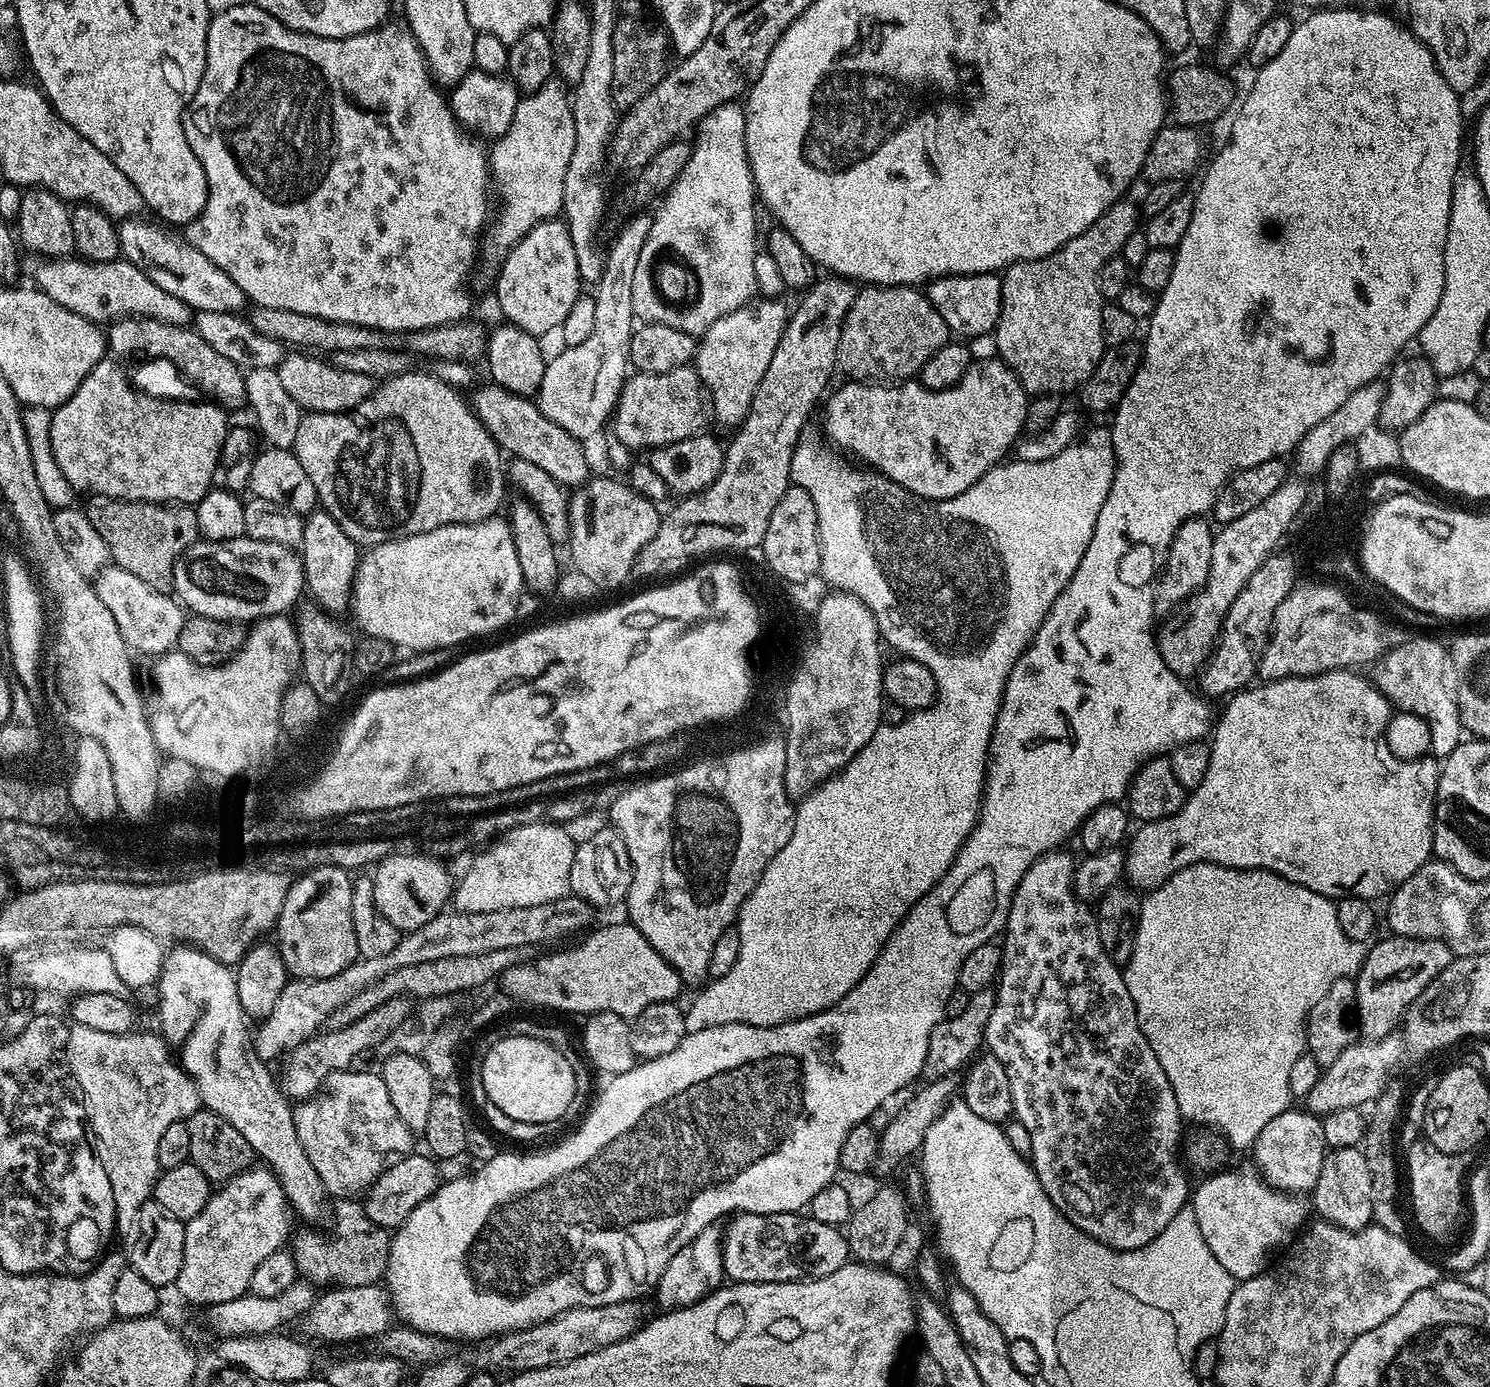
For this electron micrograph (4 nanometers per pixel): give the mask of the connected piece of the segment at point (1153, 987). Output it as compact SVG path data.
M1191 864L1171 873L1167 882L1151 889L1140 901L1134 950L1122 971L1126 990L1130 990L1130 998L1136 1005L1136 1017L1142 1026L1142 1034L1146 1034L1150 1046L1156 1049L1158 1062L1162 1062L1162 1070L1166 1070L1170 1086L1174 1086L1174 1098L1178 1098L1181 1117L1185 1121L1193 1120L1196 1126L1219 1132L1233 1149L1247 1149L1255 1144L1258 1134L1266 1130L1266 1122L1289 1111L1291 1104L1288 1103L1293 1103L1294 1097L1290 1094L1290 1064L1306 1052L1308 1009L1314 1006L1314 1002L1318 1002L1318 998L1322 998L1322 994L1326 994L1326 990L1330 990L1330 982L1343 976L1355 977L1366 955L1360 948L1359 943L1342 934L1342 926L1338 926L1336 905L1329 897L1261 868Z

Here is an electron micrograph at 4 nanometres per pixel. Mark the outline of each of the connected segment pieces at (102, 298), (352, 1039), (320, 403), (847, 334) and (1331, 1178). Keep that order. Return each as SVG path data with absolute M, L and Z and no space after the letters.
M44 258L33 270L35 287L44 292L54 302L66 306L74 314L93 322L111 322L125 316L145 316L171 324L187 325L193 309L182 302L182 298L174 298L174 294L166 294L162 286L150 282L138 266L129 260L86 260L83 258Z
M395 996L382 1002L382 1006L374 1006L374 1010L370 1010L370 1014L337 1027L337 1032L324 1030L317 1035L309 1036L304 1043L291 1049L290 1055L287 1057L289 1060L288 1065L284 1068L284 1080L282 1076L284 1095L296 1102L316 1096L328 1076L336 1071L351 1069L357 1063L355 1060L359 1056L366 1055L371 1048L379 1049L386 1037L394 1034L394 1030L398 1030L398 1026L402 1026L402 1022L406 1022L413 1007L413 1001L409 997Z
M292 350L289 353L278 364L276 373L278 378L282 378L282 387L286 389L286 394L290 394L290 398L294 398L294 402L298 402L305 413L348 412L373 395L373 377L336 368L331 362L324 361L323 364L322 361L315 360L320 358L304 350Z
M864 286L857 291L854 302L844 319L840 339L839 367L844 368L845 377L856 382L904 382L915 377L930 362L932 355L943 344L949 343L950 333L942 314L934 310L927 295L916 286Z
M1359 1147L1333 1148L1325 1155L1322 1174L1318 1174L1318 1182L1310 1193L1310 1204L1321 1221L1351 1232L1373 1223L1370 1166L1366 1166L1366 1158Z

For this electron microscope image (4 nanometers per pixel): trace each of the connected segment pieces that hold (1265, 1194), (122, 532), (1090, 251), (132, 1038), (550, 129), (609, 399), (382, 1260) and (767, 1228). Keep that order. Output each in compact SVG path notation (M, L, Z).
M1228 1166L1223 1170L1205 1175L1201 1179L1204 1181L1197 1188L1195 1185L1194 1191L1191 1193L1190 1207L1194 1210L1193 1217L1198 1218L1200 1238L1214 1253L1216 1263L1222 1266L1224 1272L1232 1275L1233 1281L1239 1282L1254 1278L1259 1272L1263 1272L1265 1268L1269 1267L1270 1261L1277 1255L1276 1248L1283 1249L1305 1227L1306 1221L1309 1219L1309 1217L1307 1218L1308 1212L1310 1216L1310 1204L1303 1195L1280 1192L1271 1184L1267 1184L1255 1167L1232 1167Z
M92 496L89 501L88 505L83 505L82 510L86 514L86 518L90 518L90 526L94 526L94 530L98 530L98 534L102 534L102 542L106 542L111 563L115 565L115 567L122 569L123 572L134 574L144 583L145 588L161 594L171 593L172 571L178 562L178 558L186 549L188 549L189 546L195 544L200 536L200 527L198 526L195 507L186 504L173 504L171 502L167 504L149 504L143 500L114 500L107 496Z
M1124 203L1110 205L1098 222L1054 254L1003 269L1002 310L994 329L996 348L999 359L1015 372L1024 391L1032 396L1079 389L1104 356L1102 314L1106 301L1100 292L1100 268L1111 256L1123 253L1126 238L1133 236L1141 223L1139 210Z
M73 1023L68 1030L66 1063L70 1075L77 1082L82 1082L94 1147L102 1166L106 1166L106 1174L114 1190L116 1232L124 1235L124 1238L135 1234L141 1206L153 1199L156 1180L162 1171L158 1162L158 1142L162 1139L163 1132L169 1126L174 1126L174 1122L187 1121L189 1116L202 1108L195 1084L186 1078L184 1069L174 1059L173 1053L172 1056L168 1053L169 1045L159 1035L156 1036L139 1030L108 1034L77 1023Z
M559 79L547 80L536 92L521 95L518 110L514 110L514 122L506 134L502 134L490 148L490 180L494 192L500 195L504 209L495 213L482 236L482 260L488 264L503 265L504 257L535 224L551 221L561 215L566 190L566 170L570 170L570 154L574 154L576 127L572 113L570 92Z
M636 214L617 234L616 241L607 245L604 269L594 284L594 331L590 338L579 346L560 350L553 360L551 357L544 365L544 377L538 393L540 412L577 438L592 436L603 424L605 427L609 423L630 372L628 351L634 321L638 316L634 270L638 270L638 258L652 225L647 215L640 215L644 214Z
M340 1198L335 1201L334 1220L335 1216L336 1229L329 1240L318 1232L320 1230L295 1233L290 1251L297 1273L316 1286L353 1288L380 1284L388 1268L389 1229L379 1228L374 1222L370 1222L363 1207L352 1198Z
M742 1212L733 1215L727 1221L726 1227L722 1232L720 1245L722 1246L722 1266L724 1267L725 1277L729 1281L738 1284L777 1284L778 1282L794 1282L795 1280L817 1280L826 1274L834 1274L834 1270L842 1270L842 1266L849 1263L848 1237L837 1225L818 1222L814 1217L800 1212L775 1212L774 1214L754 1214L753 1212Z

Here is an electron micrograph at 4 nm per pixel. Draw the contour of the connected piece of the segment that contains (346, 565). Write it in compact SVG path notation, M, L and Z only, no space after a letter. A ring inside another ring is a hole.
M313 510L304 516L302 542L298 546L304 561L304 582L311 599L333 614L347 613L352 598L352 583L361 549L329 512Z

